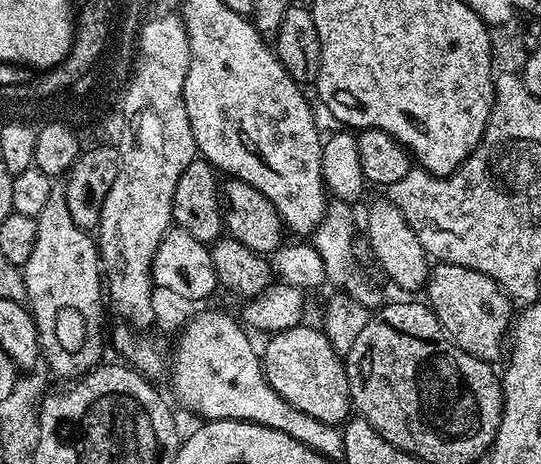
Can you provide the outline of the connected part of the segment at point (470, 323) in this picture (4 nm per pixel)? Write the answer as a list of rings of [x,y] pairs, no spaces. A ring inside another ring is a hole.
[[[437,262],[429,272],[428,290],[427,305],[456,346],[490,364],[502,361],[515,321],[515,306],[499,283],[483,272]]]

